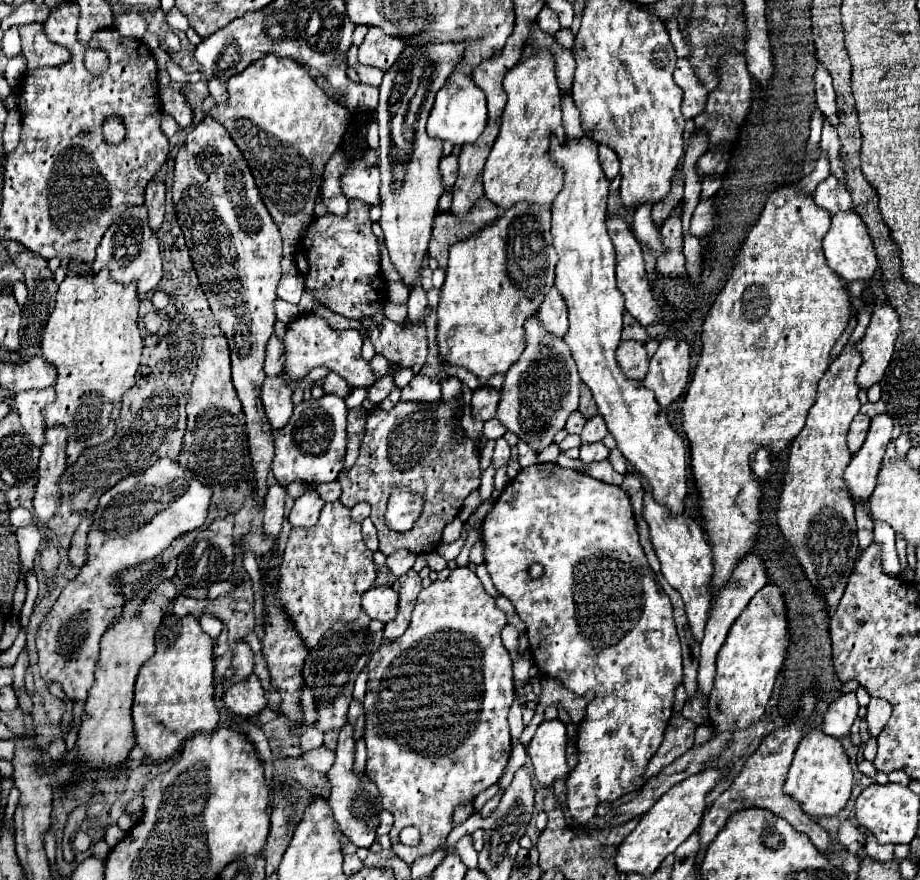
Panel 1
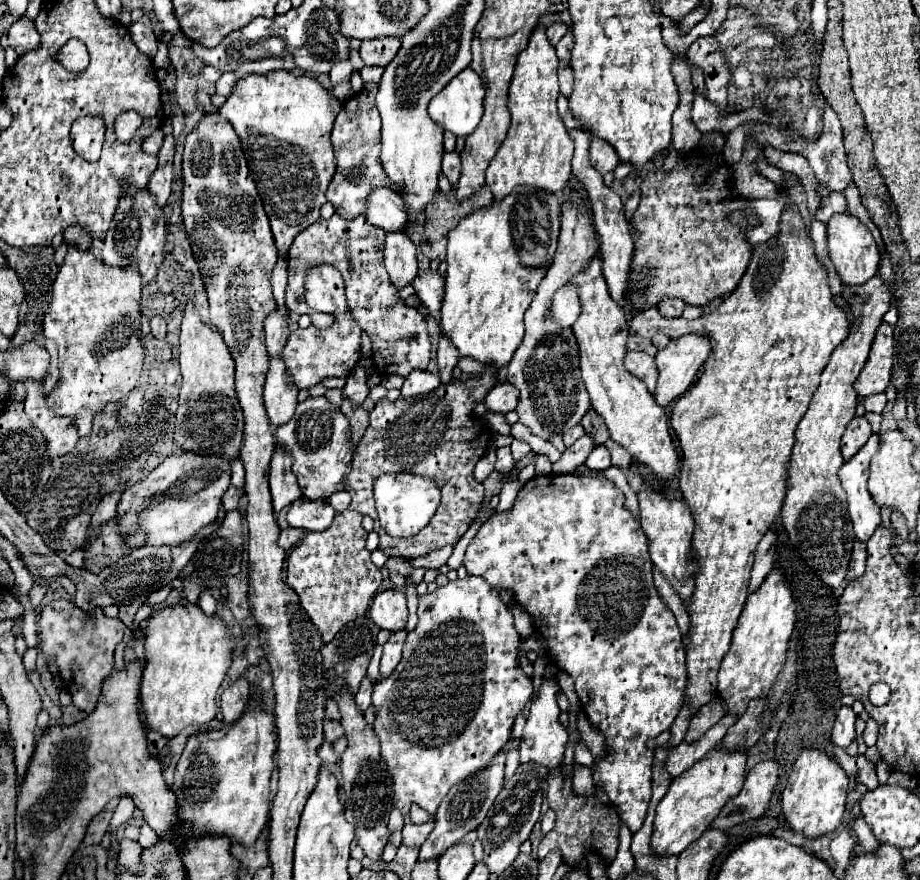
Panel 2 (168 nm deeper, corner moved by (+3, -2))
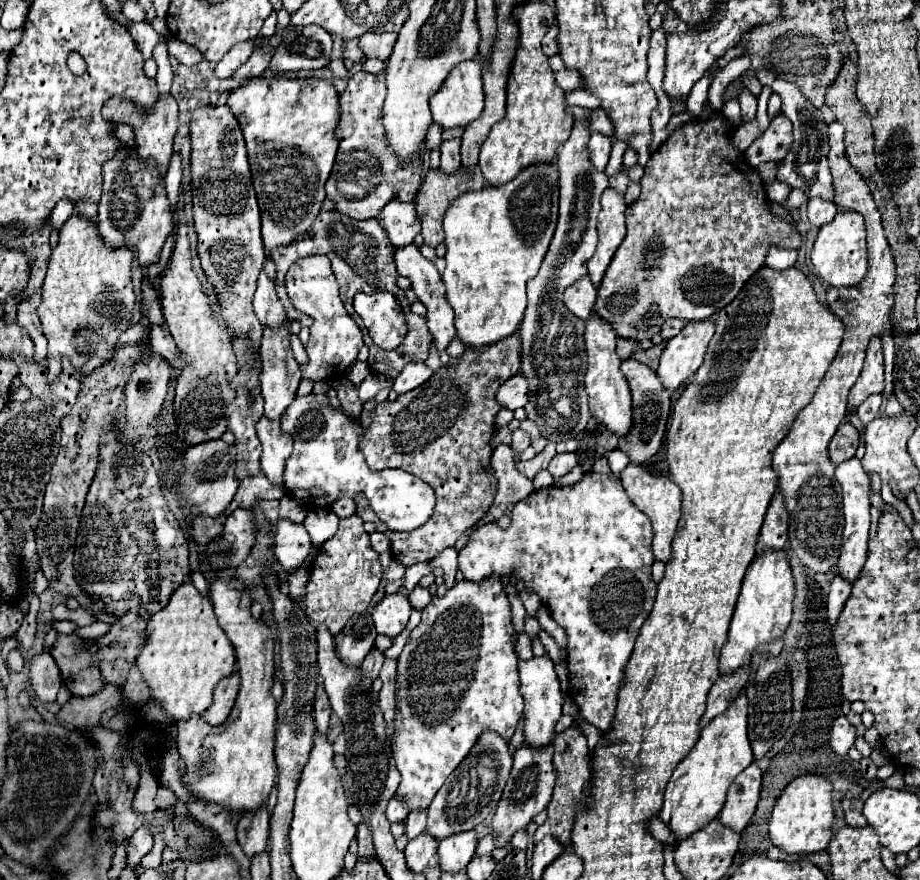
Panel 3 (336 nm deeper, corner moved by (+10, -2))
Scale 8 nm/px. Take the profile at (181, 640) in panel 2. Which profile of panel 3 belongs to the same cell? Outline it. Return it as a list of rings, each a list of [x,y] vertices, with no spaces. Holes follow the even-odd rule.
[[[187,578],[169,598],[169,604],[151,616],[147,624],[147,644],[143,646],[137,668],[151,688],[151,698],[161,702],[175,720],[203,714],[213,700],[215,684],[235,668],[235,650],[213,614],[213,604],[201,596]]]

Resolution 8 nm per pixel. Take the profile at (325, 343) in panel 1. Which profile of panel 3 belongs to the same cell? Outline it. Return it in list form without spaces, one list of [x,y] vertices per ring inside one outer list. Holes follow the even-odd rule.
[[[327,256],[299,258],[297,262],[291,264],[285,276],[285,286],[295,308],[314,319],[309,344],[305,348],[309,356],[309,364],[301,366],[303,378],[309,378],[313,382],[339,378],[347,370],[347,366],[351,366],[357,360],[357,354],[363,346],[363,334],[361,328],[353,322],[353,318],[343,308],[339,285],[331,270],[329,258]]]

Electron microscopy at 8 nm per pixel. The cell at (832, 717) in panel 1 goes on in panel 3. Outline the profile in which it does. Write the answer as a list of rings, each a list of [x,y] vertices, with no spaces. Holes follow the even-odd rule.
[[[839,716],[835,720],[835,726],[831,730],[831,748],[833,752],[837,752],[839,756],[847,756],[849,748],[855,742],[855,726],[849,724],[849,720],[845,716]]]

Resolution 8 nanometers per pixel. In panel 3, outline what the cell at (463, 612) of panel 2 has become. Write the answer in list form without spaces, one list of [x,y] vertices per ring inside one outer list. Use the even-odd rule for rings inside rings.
[[[491,576],[483,582],[459,580],[443,598],[433,598],[423,610],[421,624],[411,632],[397,666],[397,712],[393,756],[401,772],[397,794],[405,798],[409,810],[427,808],[447,776],[469,754],[479,734],[487,728],[511,740],[521,716],[523,696],[519,694],[517,656],[513,646],[515,628],[511,608],[503,590],[503,580]]]

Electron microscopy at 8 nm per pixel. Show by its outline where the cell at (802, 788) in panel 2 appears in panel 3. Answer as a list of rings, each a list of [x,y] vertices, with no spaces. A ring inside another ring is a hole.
[[[805,774],[795,778],[779,796],[773,816],[769,820],[769,836],[773,846],[787,854],[813,854],[823,852],[833,836],[833,786],[829,780],[817,774]]]

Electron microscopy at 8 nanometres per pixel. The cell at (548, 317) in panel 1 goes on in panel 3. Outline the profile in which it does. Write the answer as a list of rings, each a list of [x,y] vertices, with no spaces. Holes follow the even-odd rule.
[[[587,276],[579,278],[573,286],[569,286],[563,294],[565,298],[565,306],[581,320],[587,320],[593,312],[593,304],[595,304],[595,286],[591,284],[591,280]]]

